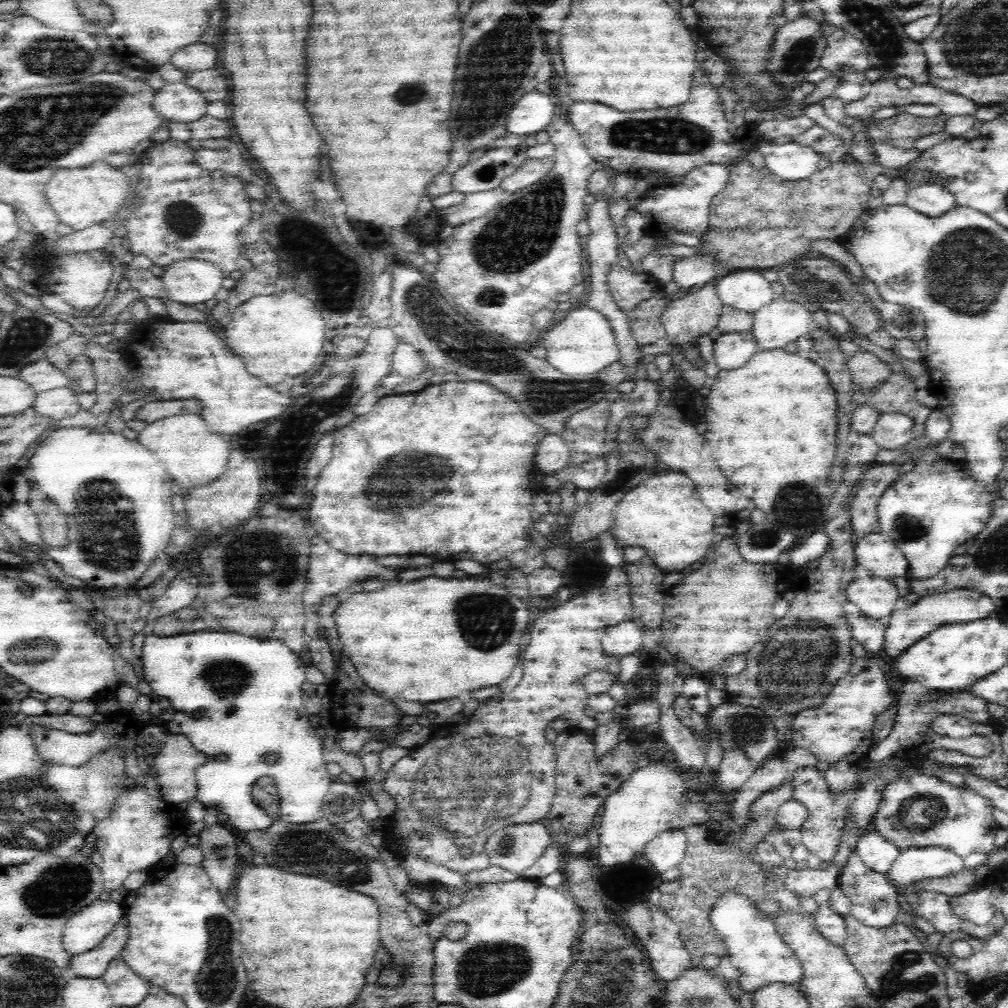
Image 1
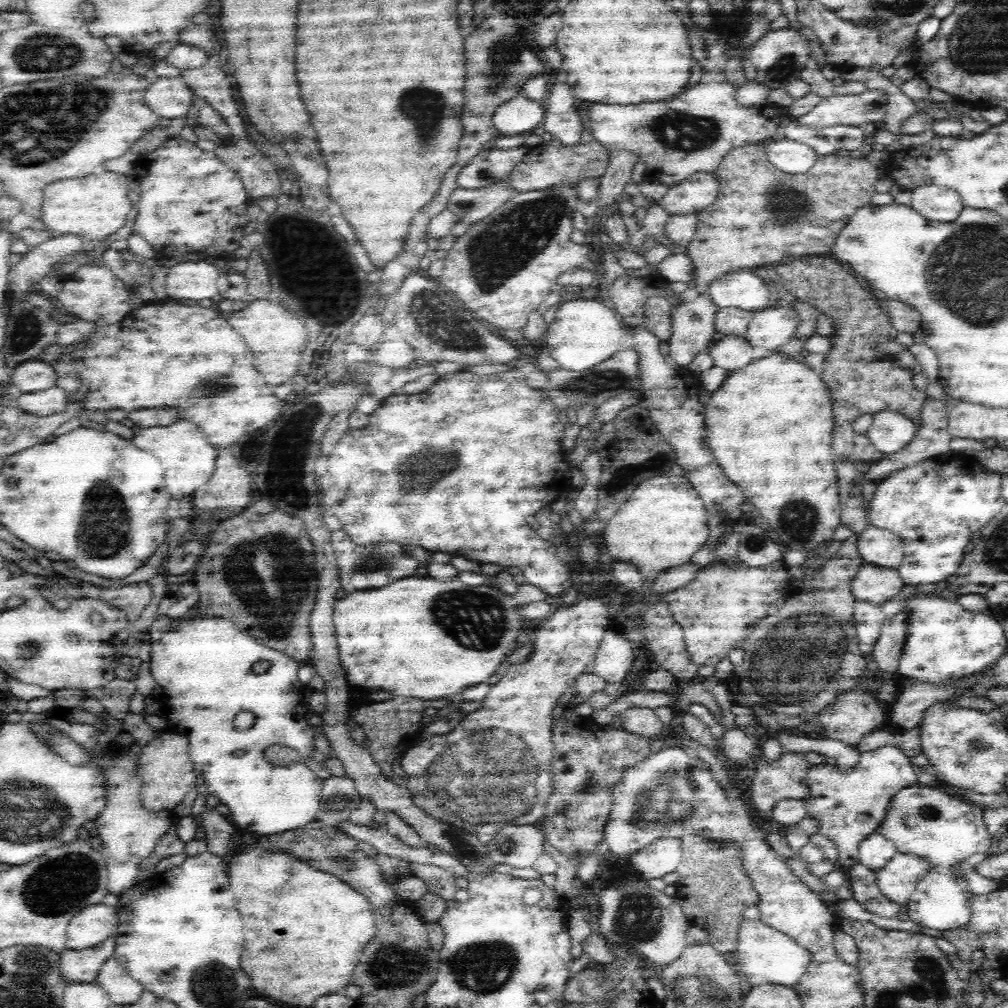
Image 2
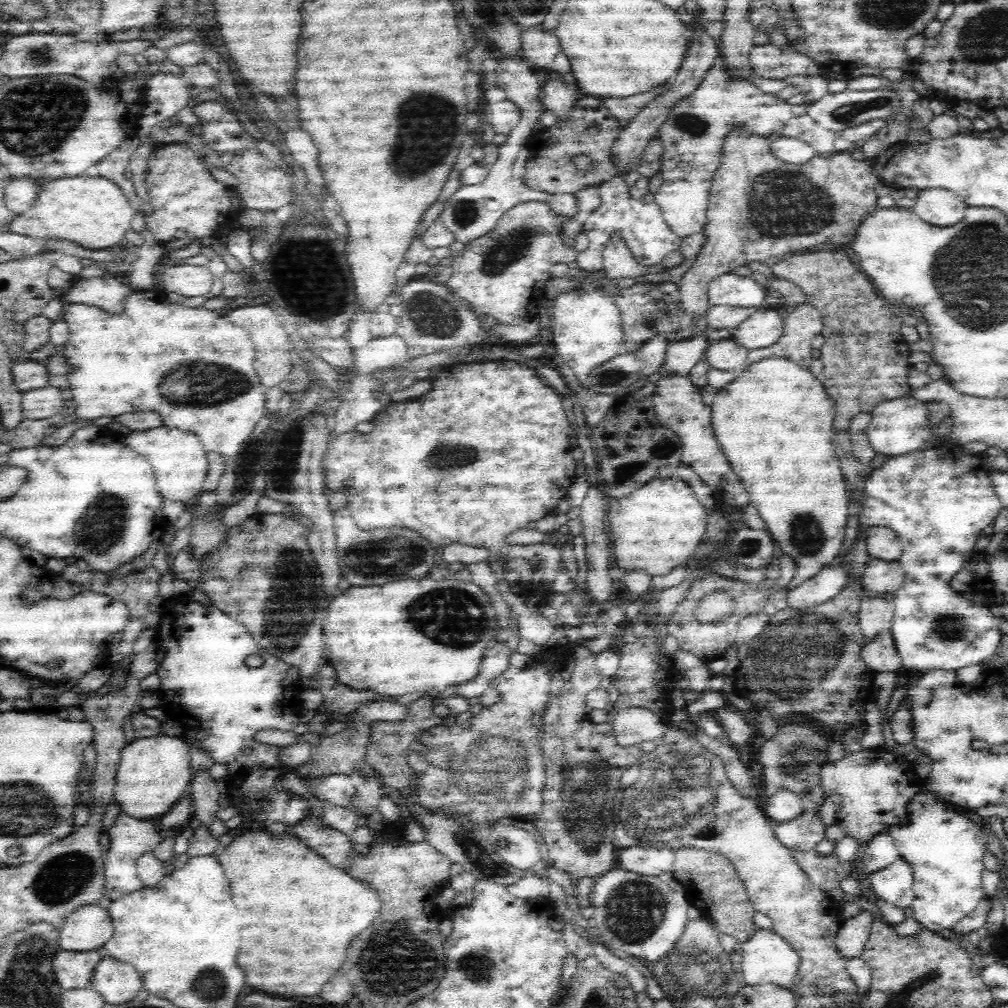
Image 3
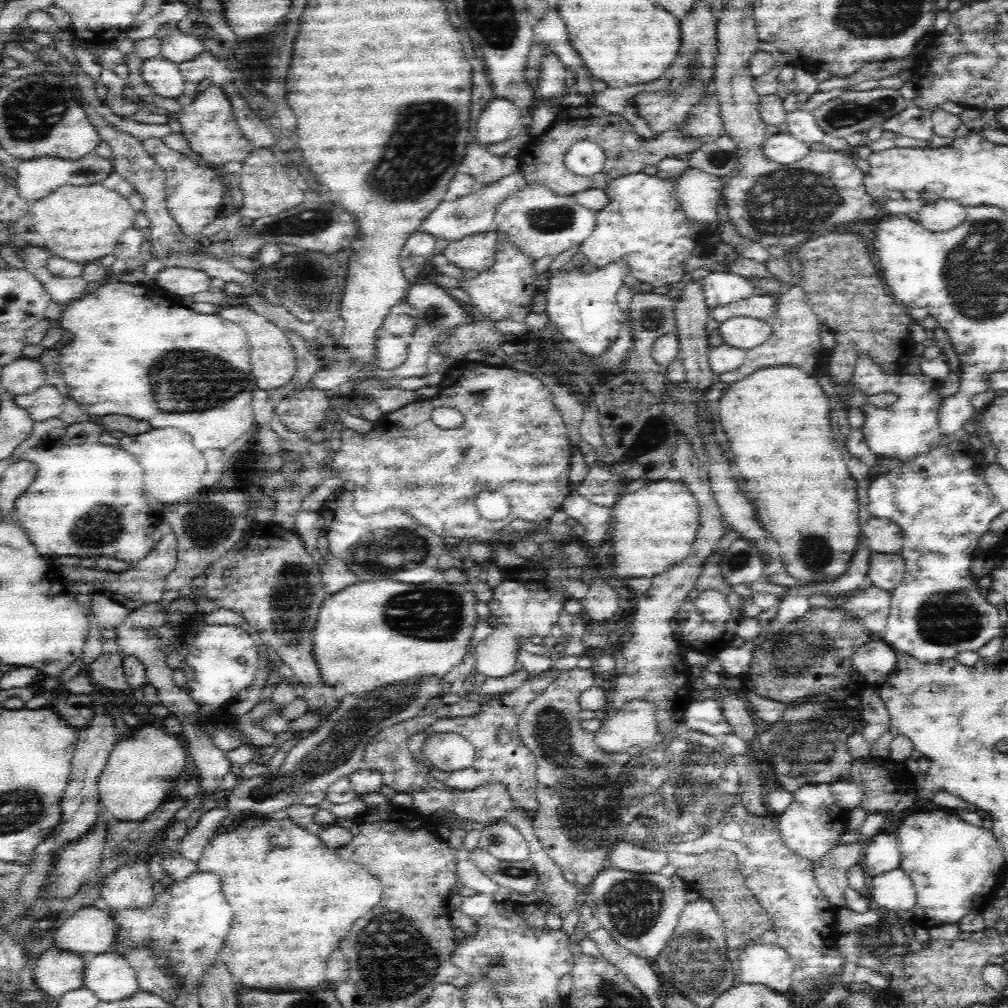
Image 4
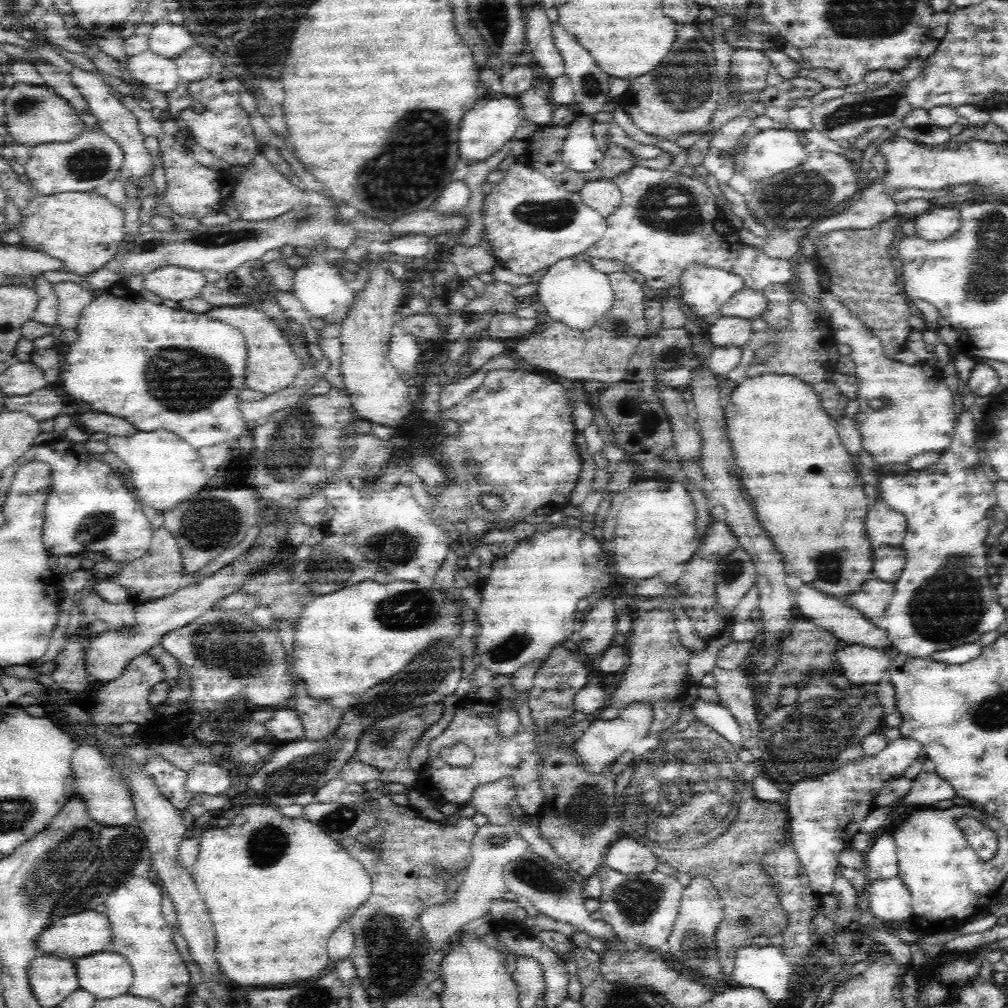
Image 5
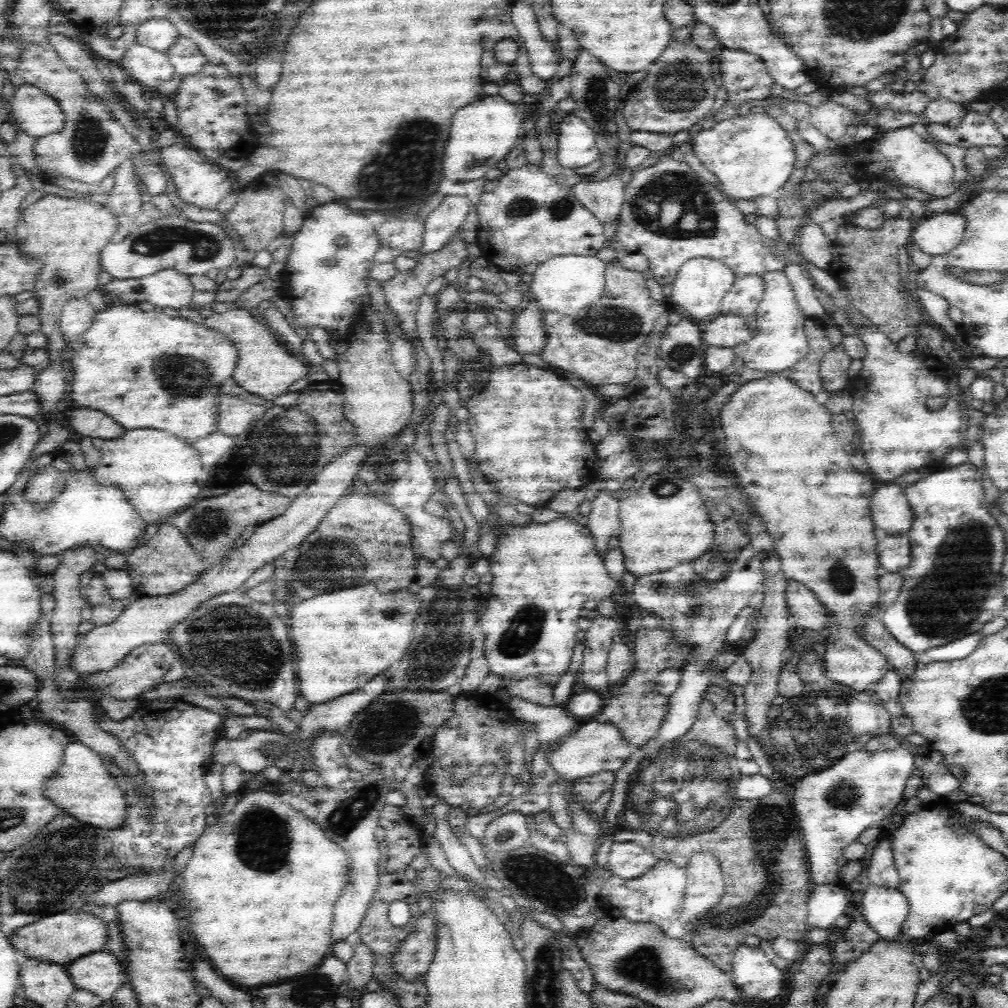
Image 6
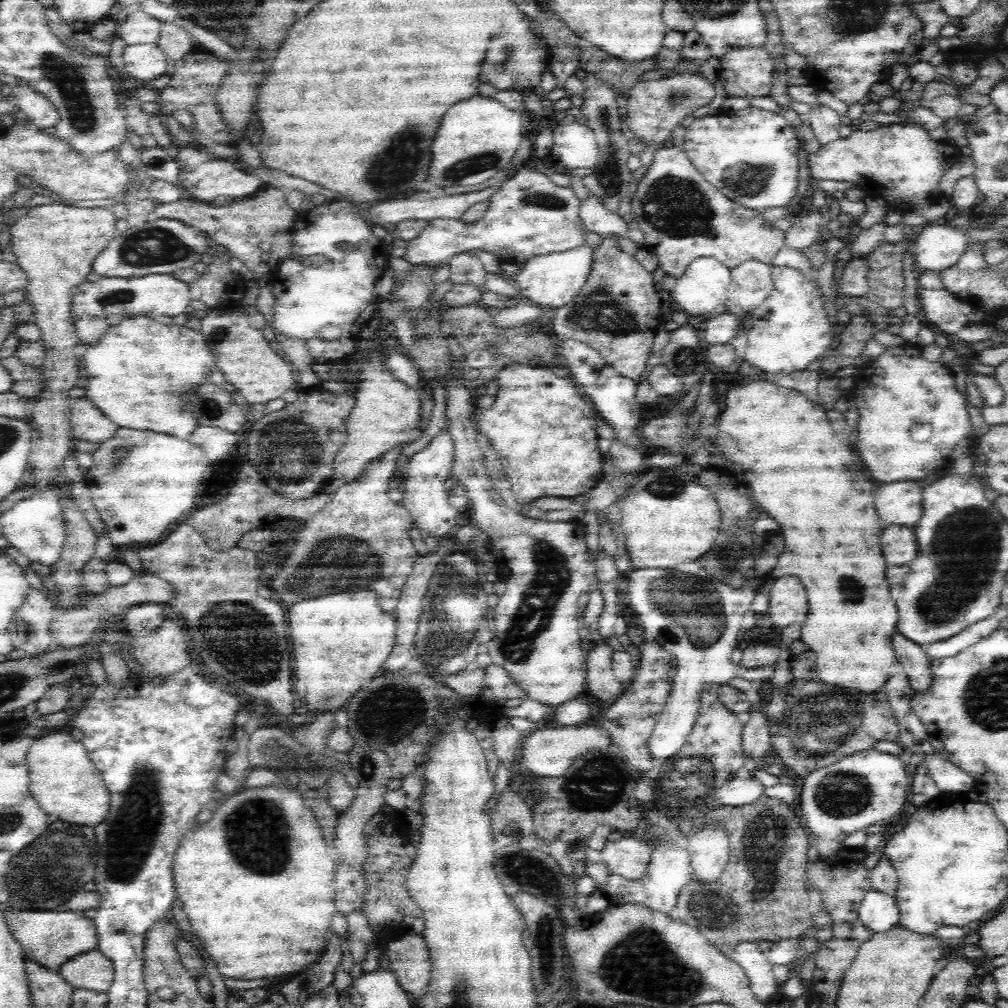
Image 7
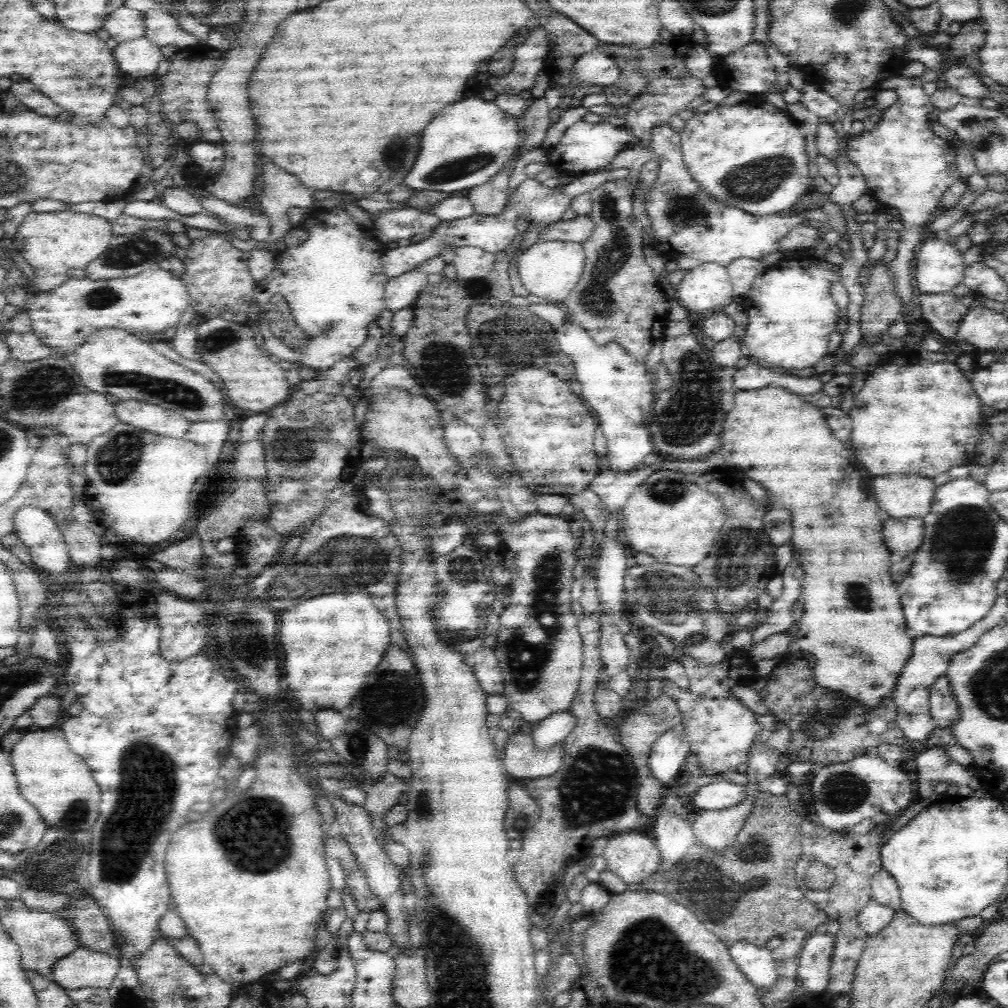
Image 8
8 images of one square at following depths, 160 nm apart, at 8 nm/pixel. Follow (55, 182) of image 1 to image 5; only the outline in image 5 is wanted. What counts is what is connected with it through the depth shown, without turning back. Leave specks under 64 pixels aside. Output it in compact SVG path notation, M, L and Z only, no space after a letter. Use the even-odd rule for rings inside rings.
M82 192L40 196L21 212L20 246L64 262L69 272L86 276L114 257L124 243L125 212L106 196Z

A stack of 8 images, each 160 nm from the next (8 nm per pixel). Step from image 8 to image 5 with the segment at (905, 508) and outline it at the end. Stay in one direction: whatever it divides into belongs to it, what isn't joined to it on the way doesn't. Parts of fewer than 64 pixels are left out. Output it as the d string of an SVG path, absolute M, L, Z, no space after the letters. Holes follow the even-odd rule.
M878 497L878 502L866 518L867 538L872 542L872 550L876 549L876 546L901 547L906 530L904 515L886 507Z

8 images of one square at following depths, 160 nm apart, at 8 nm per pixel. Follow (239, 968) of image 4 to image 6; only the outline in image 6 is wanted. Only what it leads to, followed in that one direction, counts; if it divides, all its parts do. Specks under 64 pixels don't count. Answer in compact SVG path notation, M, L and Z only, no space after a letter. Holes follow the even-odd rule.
M253 784L253 792L244 795L231 813L218 812L217 820L214 826L207 827L196 840L193 854L181 872L180 887L187 900L187 910L189 910L189 920L186 920L184 925L189 929L191 938L201 944L206 954L212 958L210 962L214 964L218 974L224 974L224 978L234 980L244 986L262 986L262 984L268 986L274 982L284 982L292 976L298 976L306 970L320 966L330 946L330 926L332 926L332 912L334 912L336 900L342 896L344 889L353 881L351 880L351 858L348 853L337 842L332 842L332 839L324 834L318 824L304 817L300 811L292 809L284 799L275 793L261 790L256 784Z

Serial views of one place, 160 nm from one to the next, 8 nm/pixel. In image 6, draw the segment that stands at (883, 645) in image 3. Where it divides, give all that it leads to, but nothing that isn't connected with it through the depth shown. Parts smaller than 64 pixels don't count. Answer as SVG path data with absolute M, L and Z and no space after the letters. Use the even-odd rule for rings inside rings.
M774 374L740 384L736 394L722 408L719 420L726 434L726 452L730 456L732 470L736 472L746 498L754 504L758 516L762 516L766 532L780 556L786 579L806 586L828 608L832 619L838 621L837 627L824 632L826 653L823 663L828 679L864 692L883 678L888 666L884 655L856 635L856 626L879 598L876 544L880 535L874 532L870 518L870 498L874 494L874 486L864 472L856 472L850 466L844 446L834 436L830 416L827 408L818 404L814 395L800 388L795 380Z

